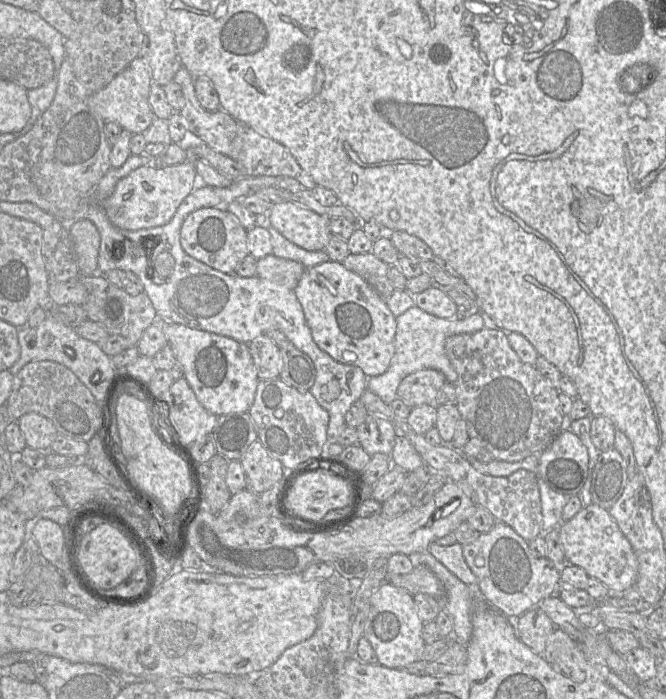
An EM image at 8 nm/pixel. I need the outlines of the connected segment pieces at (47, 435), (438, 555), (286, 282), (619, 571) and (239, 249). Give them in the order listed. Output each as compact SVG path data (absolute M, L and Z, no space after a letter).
M27 413L18 420L18 425L25 438L26 446L41 451L49 451L58 435L54 424L38 413Z
M436 542L429 545L428 551L450 572L468 586L477 586L478 579L467 565L463 555L463 545L440 546Z
M268 255L257 259L256 276L294 290L305 267L299 262Z
M592 503L556 528L559 530L566 563L581 567L589 577L602 582L609 591L625 591L636 582L637 558L630 542L608 510Z
M201 208L185 218L180 232L180 244L192 258L224 274L234 274L237 266L249 254L247 232L248 230L229 211Z

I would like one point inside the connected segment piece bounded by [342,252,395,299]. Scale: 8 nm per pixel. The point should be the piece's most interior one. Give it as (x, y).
(374, 271)

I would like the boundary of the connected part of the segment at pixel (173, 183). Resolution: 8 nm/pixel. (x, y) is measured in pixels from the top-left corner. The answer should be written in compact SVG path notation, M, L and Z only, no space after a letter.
M196 139L187 140L187 159L174 166L151 168L141 166L122 178L113 193L104 201L103 208L110 222L117 228L137 231L159 227L168 223L182 201L200 184L196 173Z

